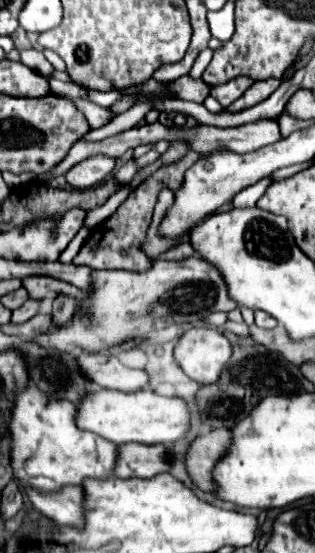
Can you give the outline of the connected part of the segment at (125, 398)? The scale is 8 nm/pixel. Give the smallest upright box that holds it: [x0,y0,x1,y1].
[78,389,190,445]

